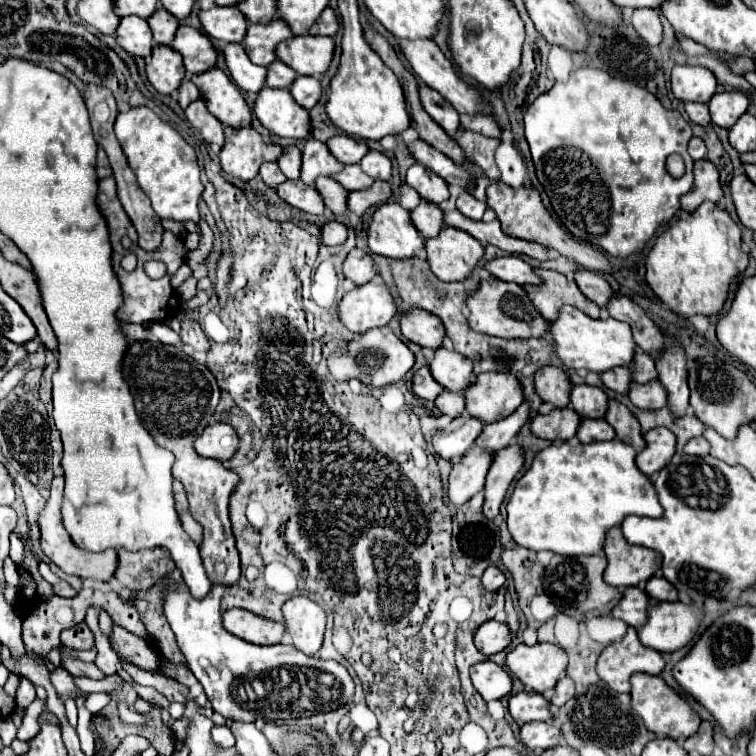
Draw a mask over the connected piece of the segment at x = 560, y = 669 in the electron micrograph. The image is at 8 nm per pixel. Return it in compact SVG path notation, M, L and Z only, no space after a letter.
M536 643L532 647L528 645L516 645L508 655L506 655L506 667L524 683L524 689L534 691L534 693L544 693L552 689L558 679L564 675L564 669L568 665L568 657L564 649L560 649L554 643Z

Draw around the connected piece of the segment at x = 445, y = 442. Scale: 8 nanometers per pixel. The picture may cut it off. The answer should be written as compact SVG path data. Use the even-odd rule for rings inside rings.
M470 415L454 419L448 427L434 433L432 437L434 453L446 461L456 461L472 447L482 427L484 425L478 419L472 419Z

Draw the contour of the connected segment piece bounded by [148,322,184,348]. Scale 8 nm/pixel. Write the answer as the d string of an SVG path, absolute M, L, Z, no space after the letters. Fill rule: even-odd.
M151 322L148 332L155 341L171 345L180 343L181 347L184 347L179 334L170 329L165 322Z

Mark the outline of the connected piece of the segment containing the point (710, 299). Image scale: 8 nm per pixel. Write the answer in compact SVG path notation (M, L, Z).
M704 203L696 209L696 213L690 215L690 219L676 221L666 233L656 239L646 259L646 283L652 287L652 291L664 305L668 305L674 313L684 319L694 315L718 315L724 309L732 283L748 267L748 255L740 249L740 243L740 227L732 221L732 217L722 207L714 203Z

